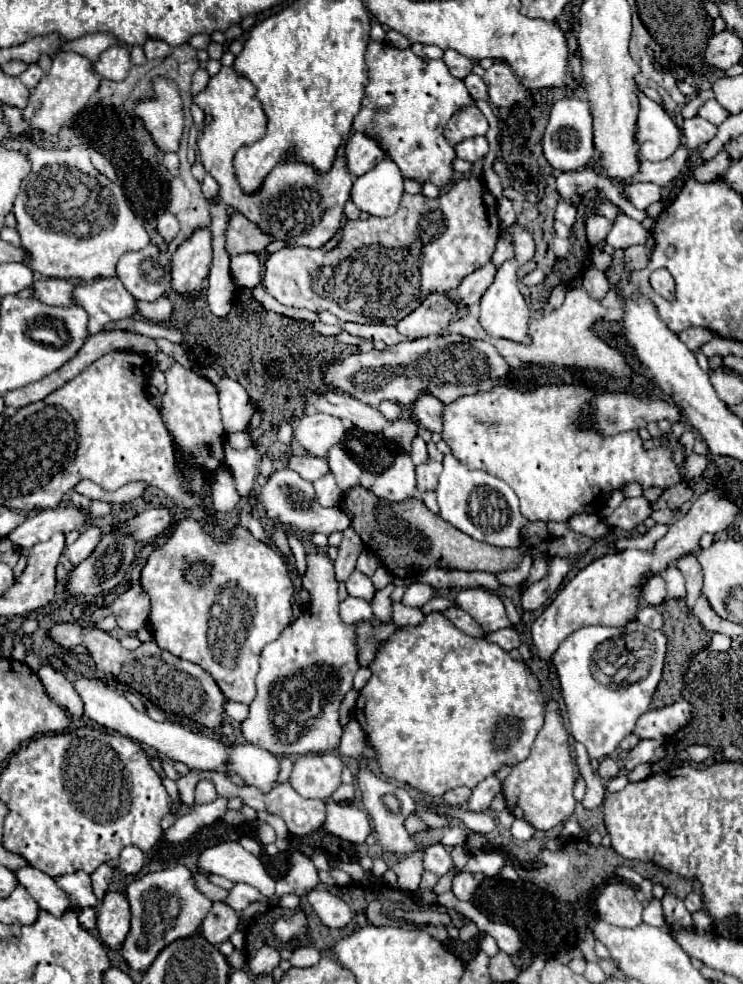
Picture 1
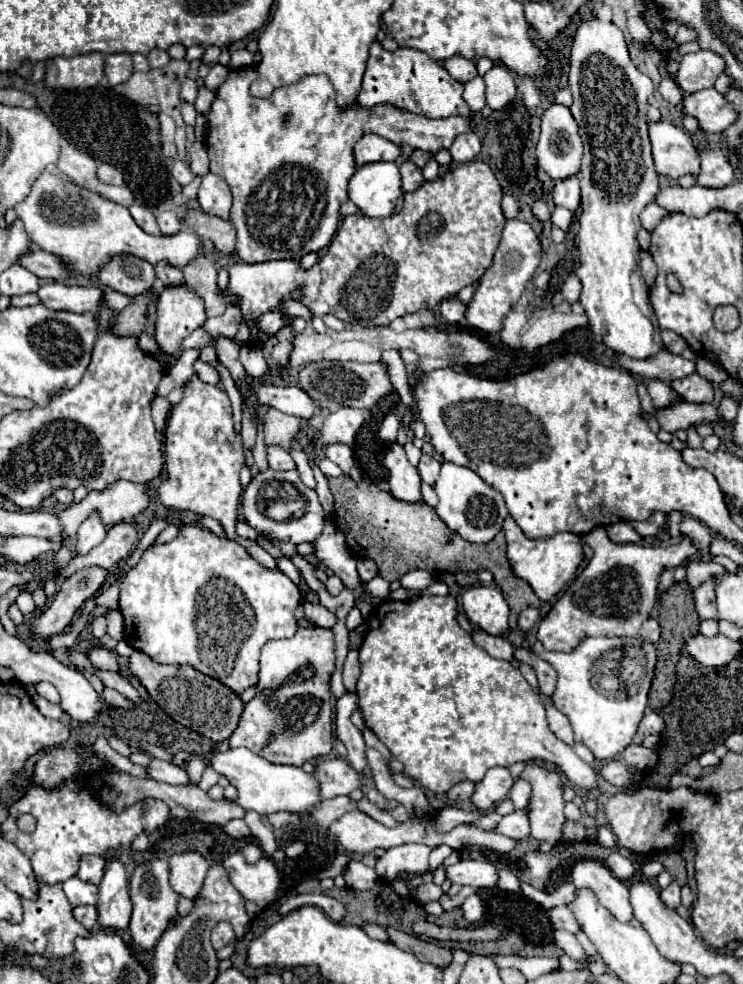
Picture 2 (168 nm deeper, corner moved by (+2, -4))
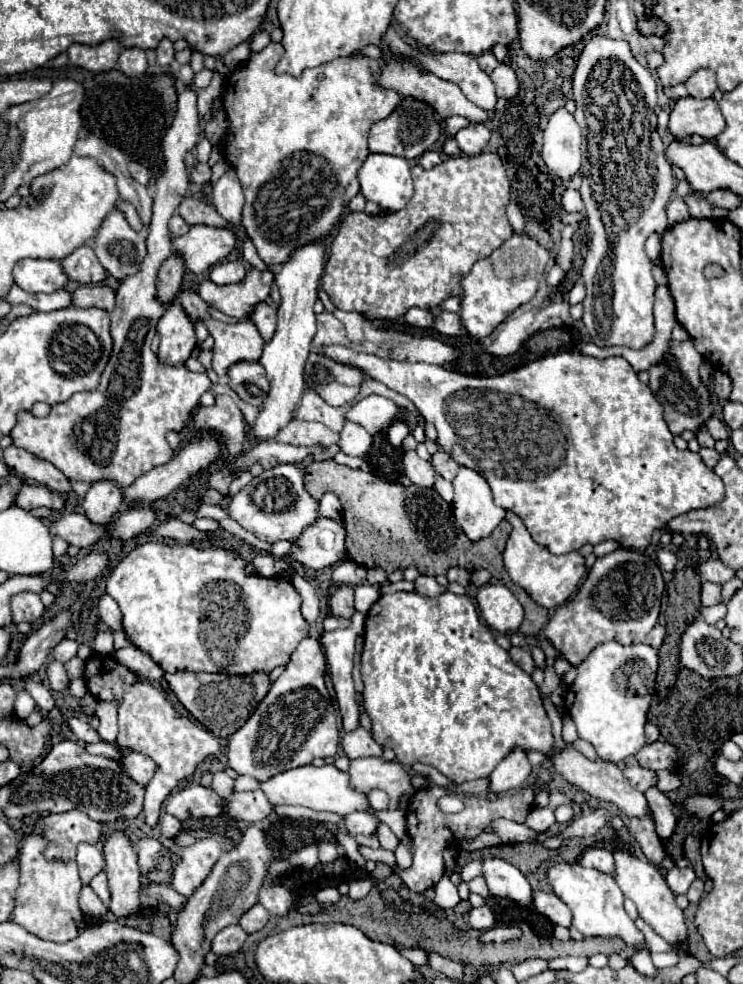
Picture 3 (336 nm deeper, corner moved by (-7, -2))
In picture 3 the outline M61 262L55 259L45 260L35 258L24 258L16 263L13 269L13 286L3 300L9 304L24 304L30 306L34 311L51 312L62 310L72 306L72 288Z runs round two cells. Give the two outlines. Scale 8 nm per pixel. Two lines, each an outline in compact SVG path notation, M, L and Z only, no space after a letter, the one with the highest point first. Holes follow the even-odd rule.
M24 258L14 266L13 283L25 292L52 293L68 287L70 281L60 261Z
M13 283L3 300L9 304L24 304L30 306L34 311L51 312L53 310L62 310L72 306L71 301L72 288L64 287L52 293L30 293L19 288Z

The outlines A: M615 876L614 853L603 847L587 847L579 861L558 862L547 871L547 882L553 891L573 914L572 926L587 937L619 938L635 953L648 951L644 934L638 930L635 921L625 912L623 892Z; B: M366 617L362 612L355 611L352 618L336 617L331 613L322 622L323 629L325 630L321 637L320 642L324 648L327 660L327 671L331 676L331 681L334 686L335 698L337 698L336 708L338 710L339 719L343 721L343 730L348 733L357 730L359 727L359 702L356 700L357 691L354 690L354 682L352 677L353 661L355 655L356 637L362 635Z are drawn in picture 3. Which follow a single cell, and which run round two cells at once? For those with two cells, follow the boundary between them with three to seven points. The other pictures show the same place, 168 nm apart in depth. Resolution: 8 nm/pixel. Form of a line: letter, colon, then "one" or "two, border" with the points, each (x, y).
A: two, border (579, 861), (584, 866), (594, 867), (613, 877)
B: two, border (352, 618), (349, 627), (325, 631)

